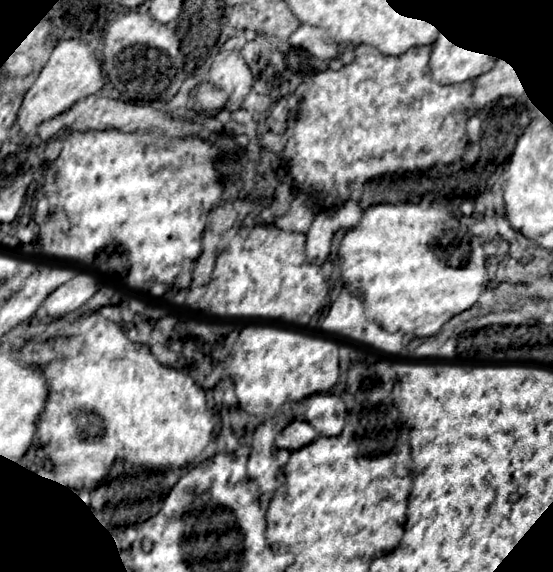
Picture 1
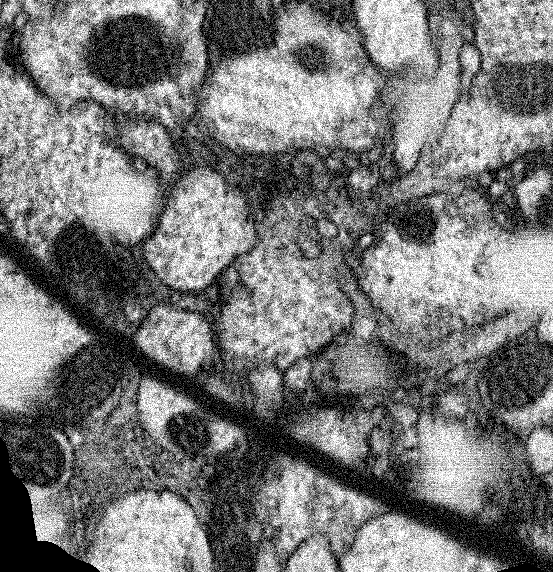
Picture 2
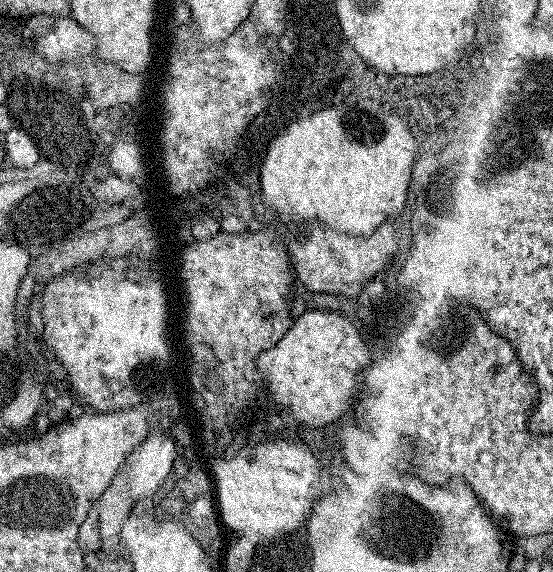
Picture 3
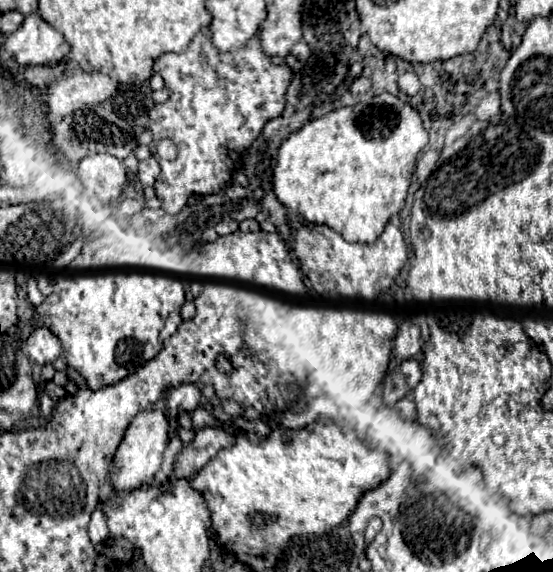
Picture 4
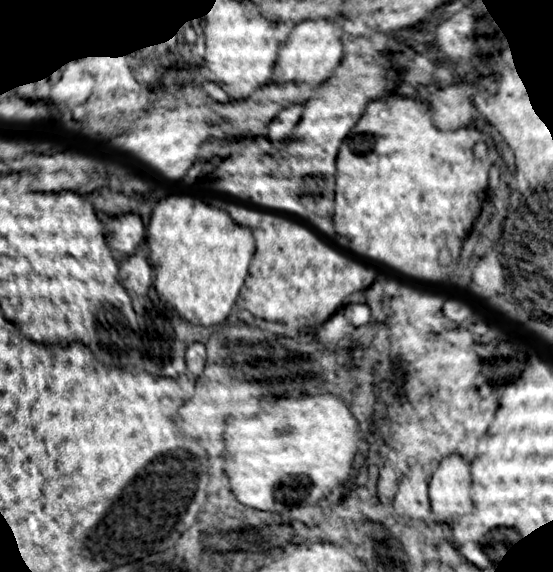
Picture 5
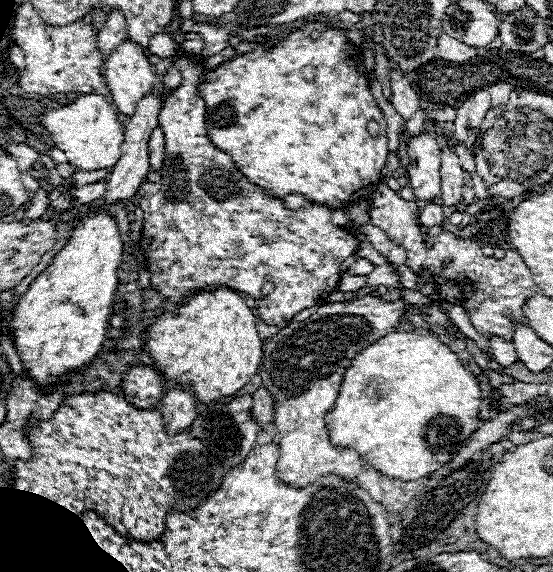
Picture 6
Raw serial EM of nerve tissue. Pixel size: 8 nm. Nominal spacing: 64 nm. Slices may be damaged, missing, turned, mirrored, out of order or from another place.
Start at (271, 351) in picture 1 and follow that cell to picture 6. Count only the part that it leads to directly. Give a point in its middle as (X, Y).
(217, 344)

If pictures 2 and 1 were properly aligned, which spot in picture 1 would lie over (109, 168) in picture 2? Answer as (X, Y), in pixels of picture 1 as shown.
(304, 476)

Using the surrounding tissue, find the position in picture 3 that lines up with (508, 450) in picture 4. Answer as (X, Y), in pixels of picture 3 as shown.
(497, 470)

